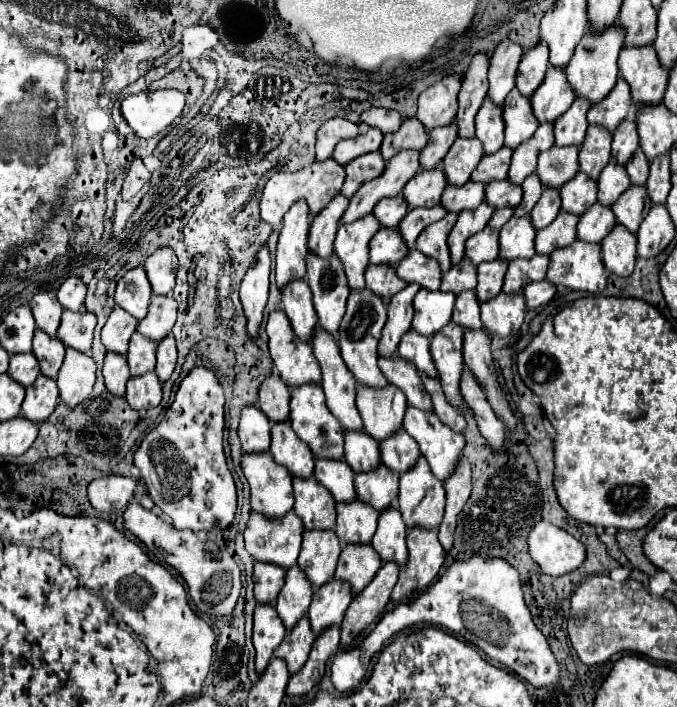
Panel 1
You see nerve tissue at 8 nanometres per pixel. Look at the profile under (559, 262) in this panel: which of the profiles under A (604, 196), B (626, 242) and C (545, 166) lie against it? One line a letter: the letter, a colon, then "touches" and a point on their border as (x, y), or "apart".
A: apart
B: touches (602, 261)
C: apart

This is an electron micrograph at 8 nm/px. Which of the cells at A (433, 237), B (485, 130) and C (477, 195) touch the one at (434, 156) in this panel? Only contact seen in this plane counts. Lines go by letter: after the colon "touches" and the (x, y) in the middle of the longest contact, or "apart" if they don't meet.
A: apart
B: apart
C: apart

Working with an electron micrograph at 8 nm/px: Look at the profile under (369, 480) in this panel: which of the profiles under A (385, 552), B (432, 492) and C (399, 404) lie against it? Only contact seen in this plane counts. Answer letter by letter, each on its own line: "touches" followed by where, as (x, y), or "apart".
A: touches (387, 508)
B: touches (398, 489)
C: apart

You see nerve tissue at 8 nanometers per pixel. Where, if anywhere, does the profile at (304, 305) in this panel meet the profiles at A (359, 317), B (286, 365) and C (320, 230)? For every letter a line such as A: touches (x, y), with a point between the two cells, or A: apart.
A: apart
B: touches (293, 329)
C: apart

